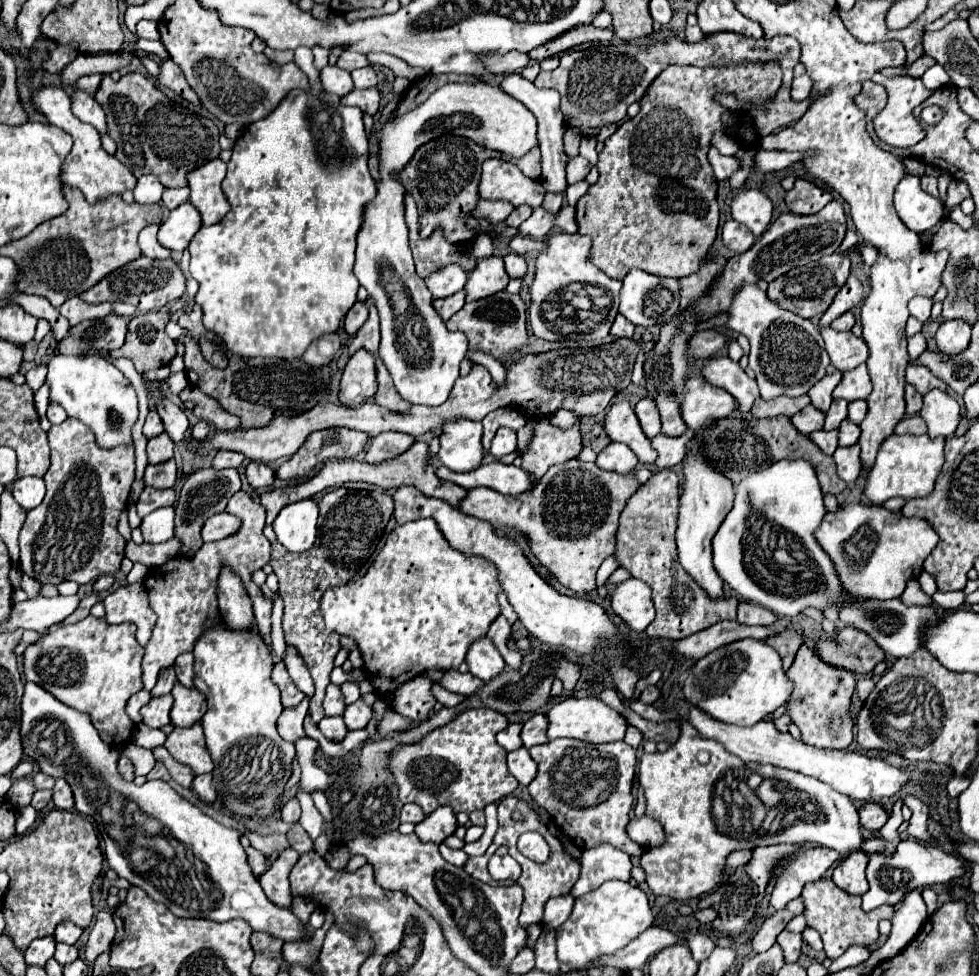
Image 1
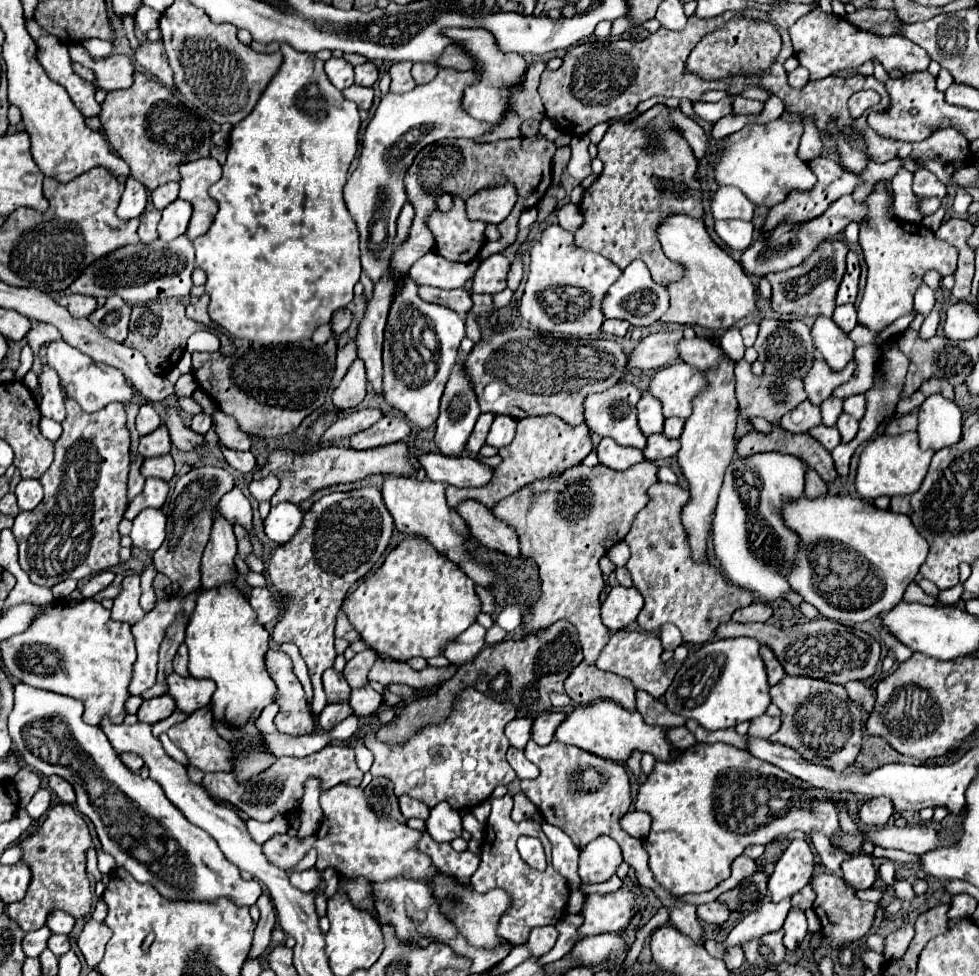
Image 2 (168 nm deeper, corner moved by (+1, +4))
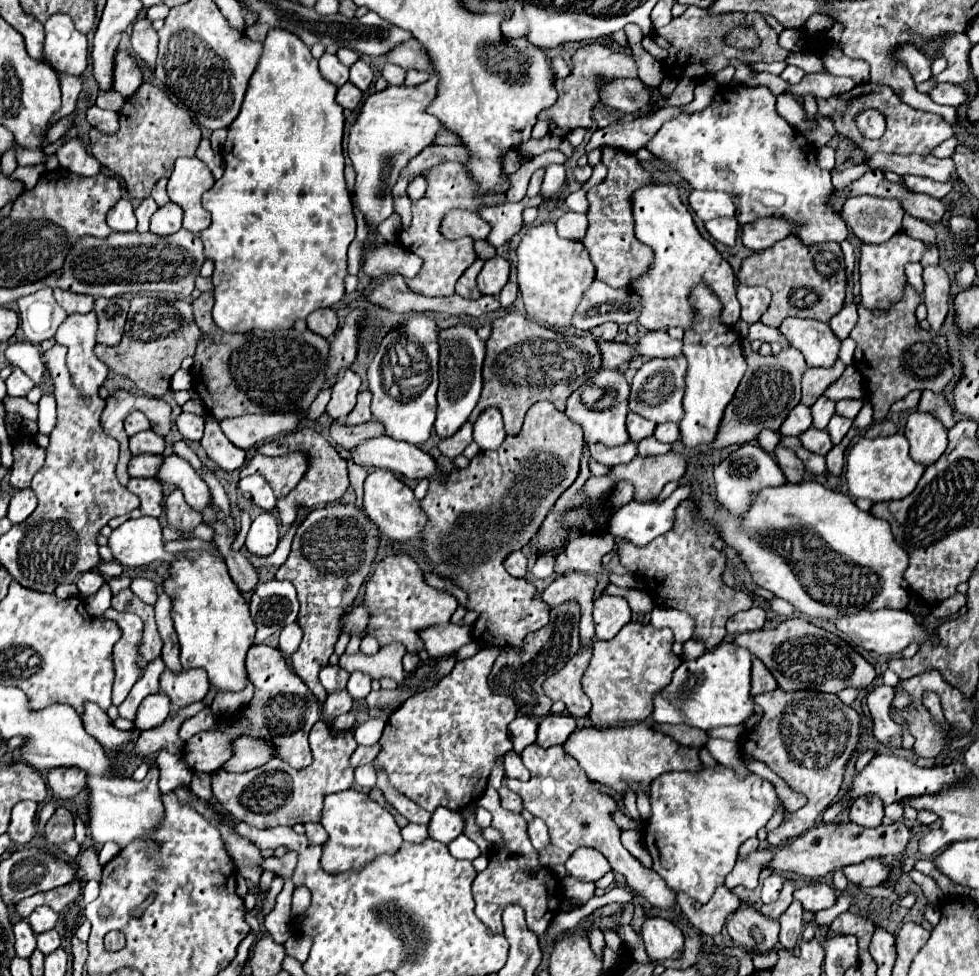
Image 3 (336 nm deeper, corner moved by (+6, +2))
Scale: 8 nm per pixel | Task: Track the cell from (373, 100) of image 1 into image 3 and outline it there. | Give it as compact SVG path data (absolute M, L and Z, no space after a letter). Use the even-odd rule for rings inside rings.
M347 82L345 86L341 86L341 88L337 90L337 102L339 102L343 108L355 110L355 108L359 106L361 98L363 98L363 92L361 92L357 86L353 86L351 82Z

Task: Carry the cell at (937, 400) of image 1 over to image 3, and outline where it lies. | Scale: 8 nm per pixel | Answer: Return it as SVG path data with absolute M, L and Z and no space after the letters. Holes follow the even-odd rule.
M913 412L905 426L905 438L911 444L911 458L923 466L935 462L947 450L947 430L939 418L929 412Z

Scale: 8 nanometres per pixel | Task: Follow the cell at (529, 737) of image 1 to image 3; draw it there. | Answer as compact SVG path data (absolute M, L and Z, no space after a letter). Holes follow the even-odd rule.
M547 714L537 730L537 744L543 748L561 744L575 730L575 718L569 714Z

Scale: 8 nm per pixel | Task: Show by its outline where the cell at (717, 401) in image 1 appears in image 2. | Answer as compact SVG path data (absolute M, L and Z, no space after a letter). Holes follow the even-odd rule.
M678 360L666 368L660 368L648 386L648 392L660 400L666 418L688 418L692 410L692 398L706 388L706 378L698 368Z

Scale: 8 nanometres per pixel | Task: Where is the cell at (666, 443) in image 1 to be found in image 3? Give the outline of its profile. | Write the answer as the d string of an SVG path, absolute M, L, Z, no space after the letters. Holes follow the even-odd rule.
M649 436L649 438L643 438L637 444L637 448L639 448L639 456L647 458L647 456L657 456L657 454L667 454L671 450L671 444L663 444L655 436Z

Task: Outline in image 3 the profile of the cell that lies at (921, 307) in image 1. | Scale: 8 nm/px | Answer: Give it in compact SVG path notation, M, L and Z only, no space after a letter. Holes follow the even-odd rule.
M907 264L905 268L905 274L907 274L907 282L921 294L923 292L923 278L921 278L921 264Z

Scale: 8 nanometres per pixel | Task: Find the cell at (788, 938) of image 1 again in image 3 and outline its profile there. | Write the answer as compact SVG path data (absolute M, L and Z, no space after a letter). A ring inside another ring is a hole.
M793 900L793 904L781 914L779 924L781 924L781 934L779 934L781 946L787 948L787 950L793 950L797 940L801 938L801 932L803 932L803 908L801 908L801 902Z

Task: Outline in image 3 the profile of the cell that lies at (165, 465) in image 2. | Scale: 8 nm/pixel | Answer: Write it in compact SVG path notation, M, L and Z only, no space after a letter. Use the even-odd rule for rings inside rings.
M155 454L133 456L129 462L129 474L133 478L155 478L157 470L161 470L161 460L163 456L155 456Z

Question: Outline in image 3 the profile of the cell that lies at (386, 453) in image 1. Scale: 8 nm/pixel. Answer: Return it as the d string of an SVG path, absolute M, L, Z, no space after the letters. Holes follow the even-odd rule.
M371 420L371 422L365 422L365 424L357 424L357 426L343 426L343 424L335 422L331 426L333 440L339 446L347 448L347 450L353 450L361 442L377 438L377 436L383 436L383 434L385 434L385 426L381 426L381 422L377 422L377 420Z

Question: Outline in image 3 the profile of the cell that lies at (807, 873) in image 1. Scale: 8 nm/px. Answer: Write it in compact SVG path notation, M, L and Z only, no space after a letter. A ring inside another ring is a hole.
M771 874L771 876L767 876L767 878L763 880L761 902L763 902L763 904L773 902L773 900L779 896L779 892L781 892L781 888L783 888L783 884L785 884L785 882L787 882L787 878L785 878L785 876L779 876L779 874Z

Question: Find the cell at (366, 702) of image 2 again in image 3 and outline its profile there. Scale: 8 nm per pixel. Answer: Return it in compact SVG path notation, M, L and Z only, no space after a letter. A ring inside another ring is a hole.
M353 672L351 678L349 678L349 682L347 682L347 692L349 692L357 702L365 700L367 694L371 692L371 678L369 678L367 674L363 674L363 672Z

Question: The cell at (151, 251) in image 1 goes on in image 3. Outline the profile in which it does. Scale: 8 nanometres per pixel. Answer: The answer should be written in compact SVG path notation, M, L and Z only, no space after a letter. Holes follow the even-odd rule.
M145 198L137 210L135 210L135 216L137 216L137 232L149 232L149 222L151 222L151 216L157 212L157 204L153 198Z

